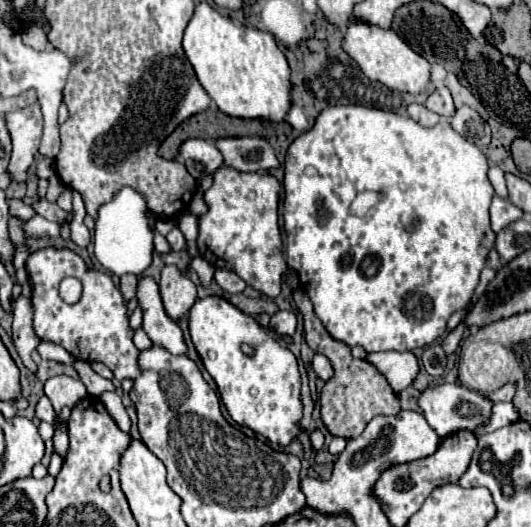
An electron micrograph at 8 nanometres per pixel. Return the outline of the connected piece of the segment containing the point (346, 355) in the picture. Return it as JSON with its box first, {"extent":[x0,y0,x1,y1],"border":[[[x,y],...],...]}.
{"extent":[293,288,401,438],"border":[[[297,288],[293,292],[295,305],[303,316],[305,324],[305,342],[313,352],[319,352],[329,358],[329,362],[335,368],[335,376],[325,384],[321,390],[321,418],[325,426],[329,428],[331,436],[343,436],[343,438],[357,438],[365,426],[375,418],[375,416],[395,416],[401,410],[399,398],[385,380],[385,376],[367,360],[355,360],[351,356],[351,350],[347,344],[331,338],[327,330],[323,328],[321,320],[315,316],[313,306],[309,296],[305,294],[303,288]]]}

